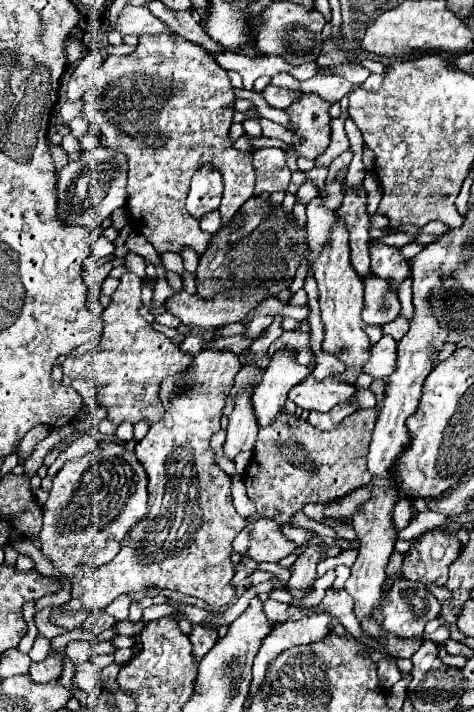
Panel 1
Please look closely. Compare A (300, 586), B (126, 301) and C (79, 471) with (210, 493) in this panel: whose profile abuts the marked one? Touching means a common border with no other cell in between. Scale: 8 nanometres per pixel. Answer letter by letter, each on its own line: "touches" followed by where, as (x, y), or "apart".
A: apart
B: touches (159, 390)
C: touches (147, 492)

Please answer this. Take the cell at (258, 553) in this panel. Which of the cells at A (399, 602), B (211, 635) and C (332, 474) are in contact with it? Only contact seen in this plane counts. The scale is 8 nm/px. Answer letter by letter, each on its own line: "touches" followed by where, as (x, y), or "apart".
A: apart
B: apart
C: touches (271, 519)

